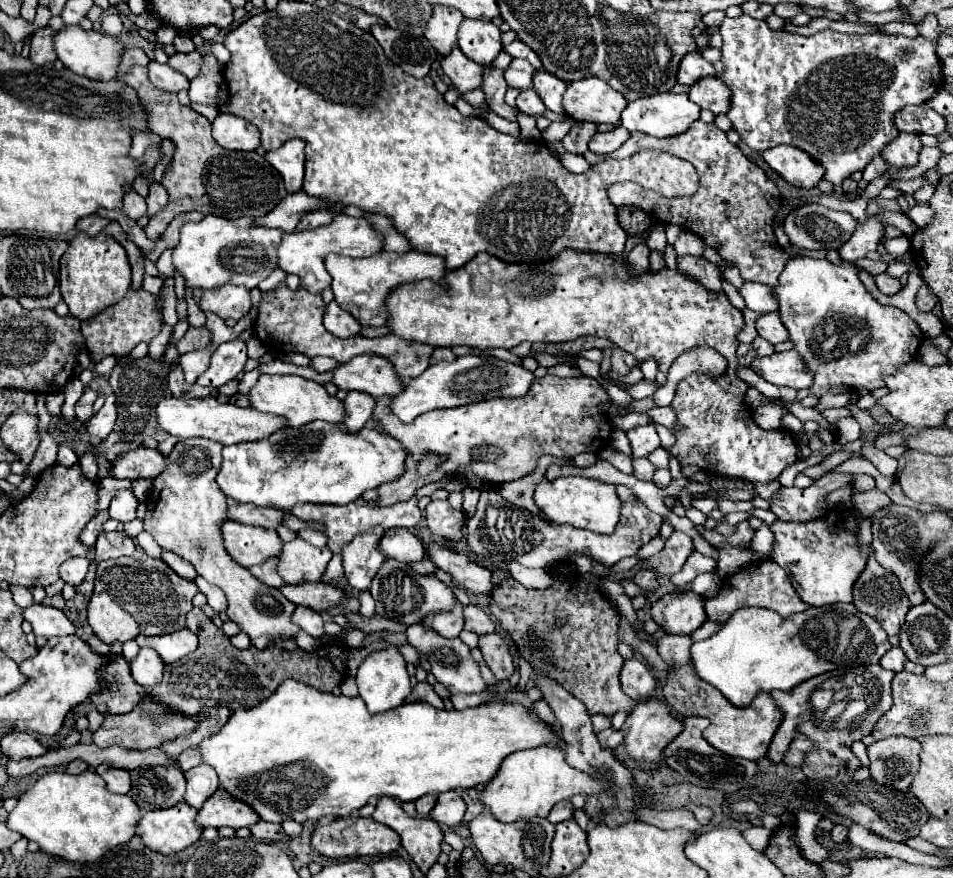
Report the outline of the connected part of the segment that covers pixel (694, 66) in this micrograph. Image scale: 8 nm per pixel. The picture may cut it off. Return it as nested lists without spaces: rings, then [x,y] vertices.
[[[694,51],[682,59],[680,71],[678,71],[678,83],[692,87],[696,81],[700,81],[702,77],[710,77],[710,75],[716,75],[714,65],[708,63],[698,51]]]

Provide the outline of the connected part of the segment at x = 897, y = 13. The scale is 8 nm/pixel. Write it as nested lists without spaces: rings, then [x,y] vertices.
[[[900,7],[890,10],[890,11],[882,12],[882,13],[870,13],[866,11],[858,12],[858,17],[861,22],[868,23],[868,24],[874,24],[874,25],[886,24],[886,23],[894,22],[894,21],[900,21],[903,15],[904,13]]]

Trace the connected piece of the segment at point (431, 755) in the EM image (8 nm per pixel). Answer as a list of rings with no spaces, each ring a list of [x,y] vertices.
[[[286,679],[278,689],[276,693],[262,701],[258,707],[254,709],[248,709],[248,711],[234,711],[230,721],[212,737],[204,739],[196,749],[202,753],[202,761],[212,765],[220,777],[220,785],[224,789],[228,789],[228,793],[244,803],[248,803],[258,815],[260,819],[264,821],[270,821],[270,823],[284,823],[288,819],[296,821],[296,823],[306,823],[306,821],[318,821],[320,817],[324,815],[338,815],[338,817],[346,817],[350,815],[352,811],[356,809],[362,809],[372,797],[380,799],[380,797],[394,797],[394,799],[400,799],[400,801],[416,801],[418,797],[422,795],[428,795],[428,793],[444,793],[444,791],[454,791],[454,789],[470,789],[470,787],[478,787],[482,783],[488,783],[500,763],[514,751],[522,751],[522,749],[534,749],[534,747],[542,747],[542,745],[554,745],[554,747],[560,747],[560,739],[558,735],[554,733],[554,729],[544,723],[542,719],[536,719],[530,715],[530,711],[520,705],[520,703],[506,703],[506,701],[496,701],[496,703],[486,703],[486,705],[480,705],[480,707],[472,707],[472,709],[464,709],[464,711],[438,711],[434,709],[430,703],[404,703],[396,709],[390,709],[386,713],[370,713],[366,709],[366,703],[360,699],[360,697],[344,697],[344,695],[332,695],[332,693],[324,693],[324,691],[318,691],[314,687],[306,687],[304,683],[300,681],[294,681],[294,679]]]

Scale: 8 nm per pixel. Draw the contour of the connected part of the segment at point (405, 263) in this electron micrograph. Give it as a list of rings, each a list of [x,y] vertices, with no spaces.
[[[382,251],[366,259],[328,255],[326,269],[332,275],[332,291],[334,291],[336,303],[342,309],[346,309],[364,327],[380,327],[388,323],[390,315],[386,309],[386,297],[398,285],[424,281],[424,279],[432,279],[444,285],[444,275],[446,275],[446,263],[442,261],[442,257],[422,253],[422,251],[408,251],[408,253]]]

